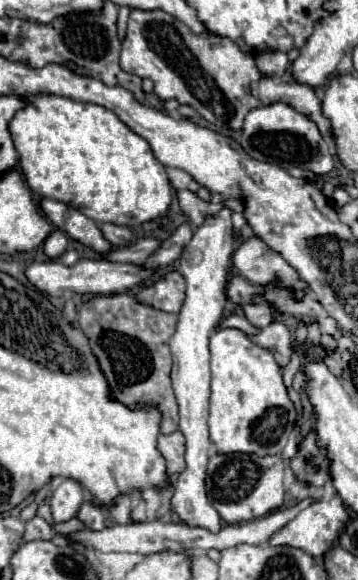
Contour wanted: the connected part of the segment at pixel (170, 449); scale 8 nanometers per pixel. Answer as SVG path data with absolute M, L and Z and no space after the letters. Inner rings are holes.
M177 430L173 434L161 434L159 436L159 450L167 460L167 472L169 474L179 474L181 470L185 470L185 438L183 432Z

